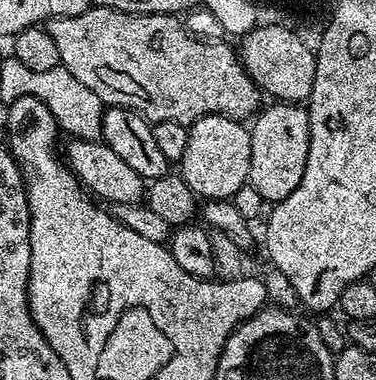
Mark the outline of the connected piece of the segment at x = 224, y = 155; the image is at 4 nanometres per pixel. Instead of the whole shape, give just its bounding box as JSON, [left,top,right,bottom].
[181,116,251,200]

